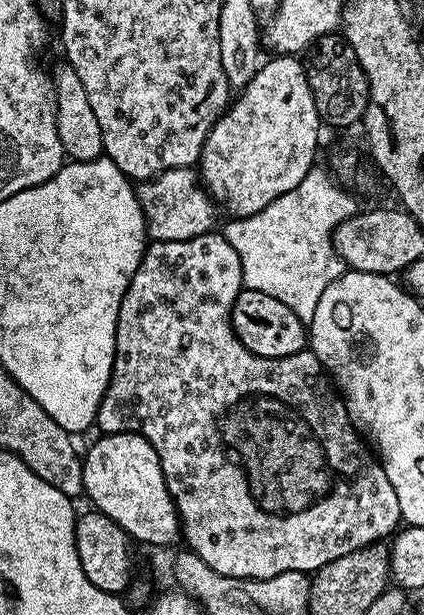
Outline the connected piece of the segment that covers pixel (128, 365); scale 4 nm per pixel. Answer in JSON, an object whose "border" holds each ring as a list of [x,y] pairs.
{"border":[[[222,233],[198,235],[189,241],[148,242],[141,265],[137,273],[133,273],[117,313],[115,360],[111,380],[99,406],[97,427],[105,435],[132,431],[134,435],[145,437],[149,445],[157,449],[165,485],[179,514],[182,542],[187,542],[184,543],[186,550],[201,557],[209,569],[217,569],[217,573],[225,577],[238,579],[268,579],[290,571],[319,573],[325,565],[329,565],[329,561],[337,561],[337,557],[345,557],[345,553],[353,553],[371,543],[386,540],[400,526],[397,493],[393,493],[393,485],[389,485],[389,477],[385,477],[383,464],[373,454],[372,448],[363,444],[364,436],[355,430],[338,390],[310,349],[298,351],[289,357],[266,359],[241,345],[231,324],[231,310],[242,290],[241,257]]]}

